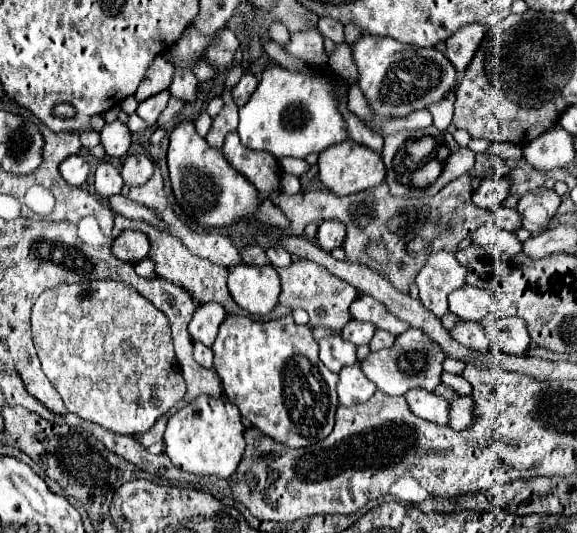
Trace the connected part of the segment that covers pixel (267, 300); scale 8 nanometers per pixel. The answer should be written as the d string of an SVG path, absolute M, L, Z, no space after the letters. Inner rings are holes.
M236 264L228 274L228 290L238 306L246 308L250 314L266 316L278 304L280 278L270 264Z

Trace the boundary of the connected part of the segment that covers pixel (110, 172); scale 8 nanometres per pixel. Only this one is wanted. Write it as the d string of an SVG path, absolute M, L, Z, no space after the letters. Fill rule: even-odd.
M102 162L102 164L96 168L94 188L96 188L98 196L110 198L110 196L114 196L114 194L120 194L122 186L124 186L122 176L120 176L120 172L118 172L110 162Z

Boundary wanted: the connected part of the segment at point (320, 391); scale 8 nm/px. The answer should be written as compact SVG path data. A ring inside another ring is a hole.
M226 316L216 342L212 344L214 350L214 370L222 380L224 394L238 406L240 414L252 422L262 434L282 442L290 448L302 448L308 444L316 444L326 438L334 426L334 414L338 406L336 398L336 382L338 376L326 366L322 366L318 358L318 342L312 336L308 326L294 324L292 316L284 316L278 320L252 320L250 316Z

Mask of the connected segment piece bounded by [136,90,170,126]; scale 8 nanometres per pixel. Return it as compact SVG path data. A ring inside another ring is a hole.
M162 90L160 94L154 94L154 98L146 98L146 102L140 102L138 108L136 108L136 114L150 126L156 124L160 112L166 108L168 104L168 98L170 98L170 92L168 90Z

